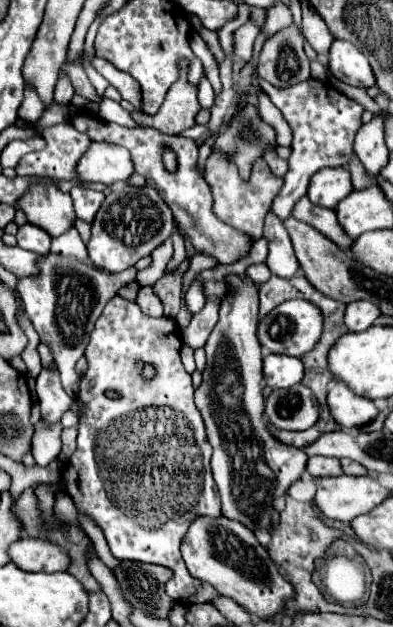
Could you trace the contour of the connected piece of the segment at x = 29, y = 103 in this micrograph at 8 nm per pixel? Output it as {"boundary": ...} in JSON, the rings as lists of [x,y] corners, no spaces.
{"boundary":[[[25,87],[25,99],[23,99],[23,105],[19,109],[19,119],[33,125],[41,117],[41,113],[43,113],[41,99],[37,97],[37,93],[33,93],[33,89]]]}

